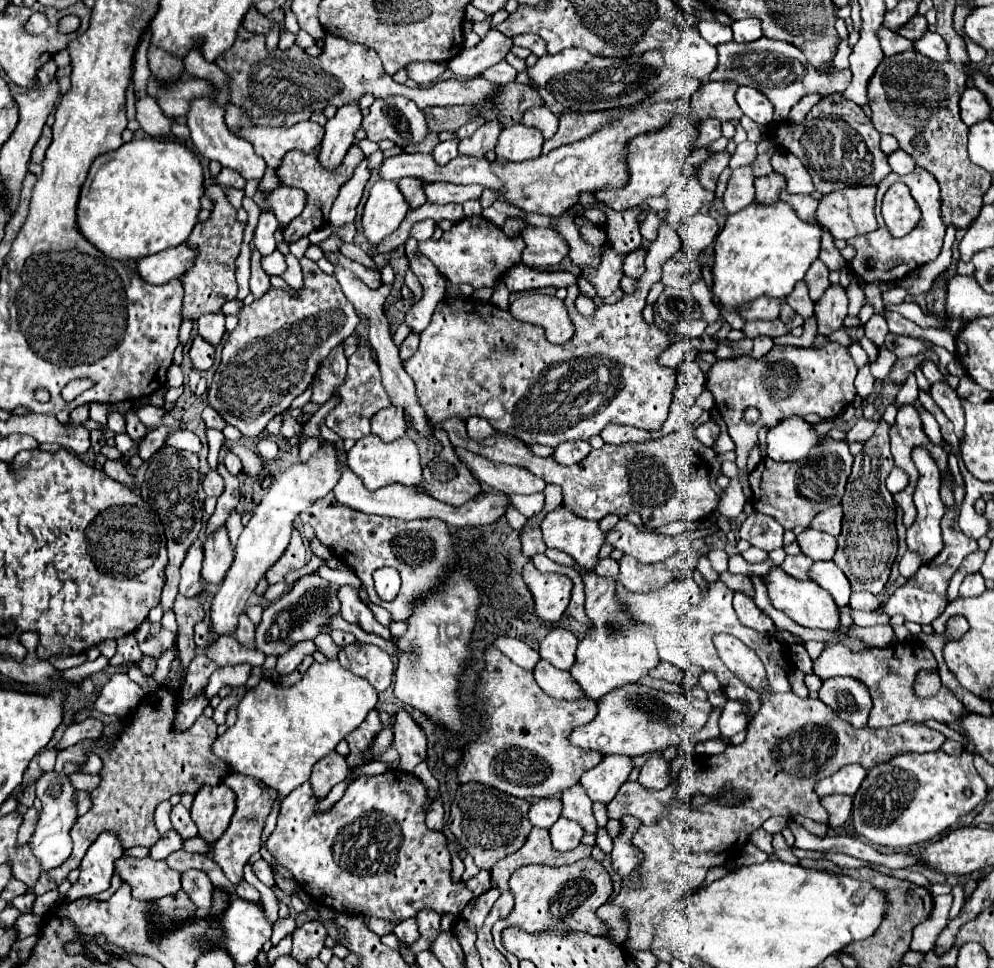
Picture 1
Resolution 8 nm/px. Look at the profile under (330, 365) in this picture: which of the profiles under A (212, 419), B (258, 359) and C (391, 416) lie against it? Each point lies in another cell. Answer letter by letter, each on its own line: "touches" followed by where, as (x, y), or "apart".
A: apart
B: touches (323, 361)
C: apart

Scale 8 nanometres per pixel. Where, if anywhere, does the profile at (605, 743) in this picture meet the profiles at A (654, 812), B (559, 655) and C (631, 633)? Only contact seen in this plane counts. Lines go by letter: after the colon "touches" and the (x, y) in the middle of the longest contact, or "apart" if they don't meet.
A: apart
B: apart
C: touches (617, 687)

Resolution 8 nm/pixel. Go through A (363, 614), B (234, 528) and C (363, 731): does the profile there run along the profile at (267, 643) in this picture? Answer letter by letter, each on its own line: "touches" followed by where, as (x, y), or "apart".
A: touches (338, 598)
B: apart
C: apart

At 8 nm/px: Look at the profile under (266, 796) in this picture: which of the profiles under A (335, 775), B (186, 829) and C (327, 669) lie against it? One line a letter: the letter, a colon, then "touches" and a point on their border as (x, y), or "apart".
A: apart
B: apart
C: touches (272, 805)

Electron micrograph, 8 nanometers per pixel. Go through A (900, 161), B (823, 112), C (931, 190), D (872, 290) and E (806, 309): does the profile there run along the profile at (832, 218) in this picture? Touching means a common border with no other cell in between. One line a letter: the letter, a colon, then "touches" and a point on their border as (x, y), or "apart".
A: apart
B: touches (849, 186)
C: touches (874, 217)
D: apart
E: apart

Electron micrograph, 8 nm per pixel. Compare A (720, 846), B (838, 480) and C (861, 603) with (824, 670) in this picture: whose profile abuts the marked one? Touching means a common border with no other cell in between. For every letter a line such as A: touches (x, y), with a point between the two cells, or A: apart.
A: touches (895, 724)
B: apart
C: apart

